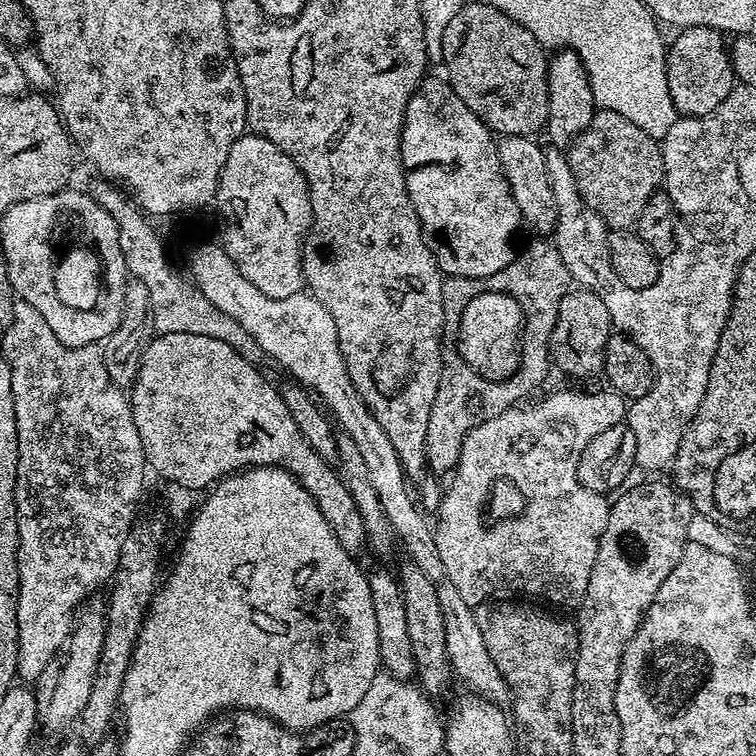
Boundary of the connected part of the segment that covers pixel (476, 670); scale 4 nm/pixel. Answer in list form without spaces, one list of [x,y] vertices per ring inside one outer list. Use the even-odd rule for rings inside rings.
[[[437,587],[438,604],[442,608],[444,620],[444,637],[449,664],[458,680],[462,680],[471,693],[481,696],[490,703],[498,706],[504,711],[511,711],[512,692],[508,684],[502,678],[501,671],[495,666],[490,652],[486,649],[486,642],[483,641],[482,630],[478,622],[473,605],[463,601],[462,594],[458,591],[447,592],[445,587]]]

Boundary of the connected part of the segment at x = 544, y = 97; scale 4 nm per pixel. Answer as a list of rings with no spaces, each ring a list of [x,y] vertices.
[[[465,2],[462,10],[450,18],[450,26],[442,34],[442,54],[444,55],[442,67],[448,71],[447,83],[470,106],[474,115],[491,128],[493,133],[505,136],[531,136],[543,129],[548,123],[548,62],[544,45],[526,30],[514,18],[502,14],[494,6],[486,2],[472,4]]]

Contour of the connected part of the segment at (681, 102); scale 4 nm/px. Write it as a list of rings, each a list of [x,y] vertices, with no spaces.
[[[686,28],[675,33],[676,41],[666,48],[666,82],[668,93],[680,116],[705,116],[710,114],[726,99],[734,87],[732,57],[725,37],[714,28]]]

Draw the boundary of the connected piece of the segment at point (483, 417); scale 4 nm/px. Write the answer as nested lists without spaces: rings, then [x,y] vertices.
[[[532,238],[525,248],[523,245],[517,251],[506,270],[483,280],[465,279],[461,284],[464,284],[461,288],[449,287],[446,292],[447,299],[451,301],[451,311],[453,308],[456,314],[463,311],[465,302],[472,296],[486,291],[505,292],[517,300],[523,316],[519,334],[520,364],[513,375],[504,380],[486,380],[463,360],[455,343],[442,343],[442,378],[438,382],[438,394],[434,394],[430,426],[426,426],[426,458],[433,477],[447,477],[455,469],[462,454],[462,442],[474,426],[482,426],[482,422],[490,422],[490,418],[498,418],[498,414],[527,401],[527,396],[547,378],[558,306],[562,306],[562,298],[570,291],[566,262],[562,262],[562,254],[558,254],[555,243],[548,238]]]

